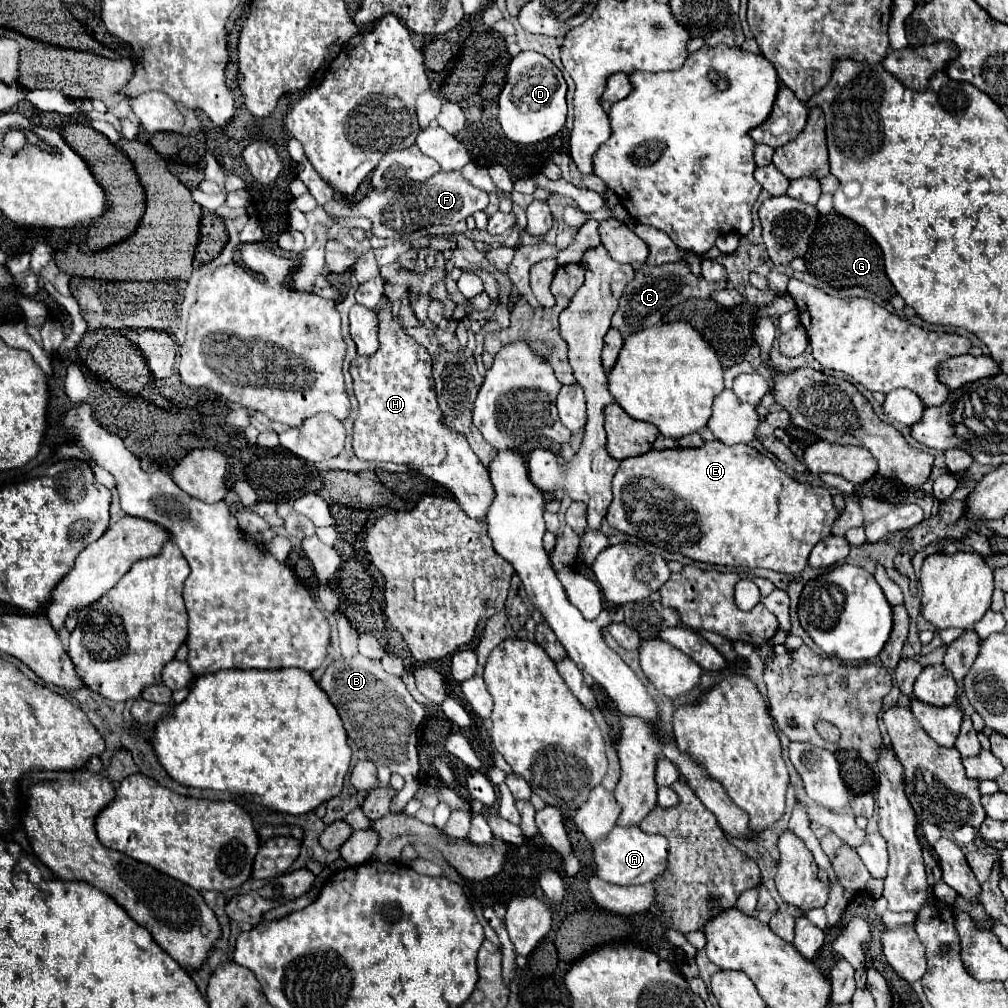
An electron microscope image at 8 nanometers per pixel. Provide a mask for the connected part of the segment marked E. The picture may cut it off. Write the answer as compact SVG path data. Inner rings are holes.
M709 441L697 449L653 449L639 457L623 459L613 477L613 503L605 515L611 527L695 561L763 567L787 575L797 575L807 567L813 545L831 535L837 517L839 511L827 487L795 481L751 445L727 447L721 441Z

